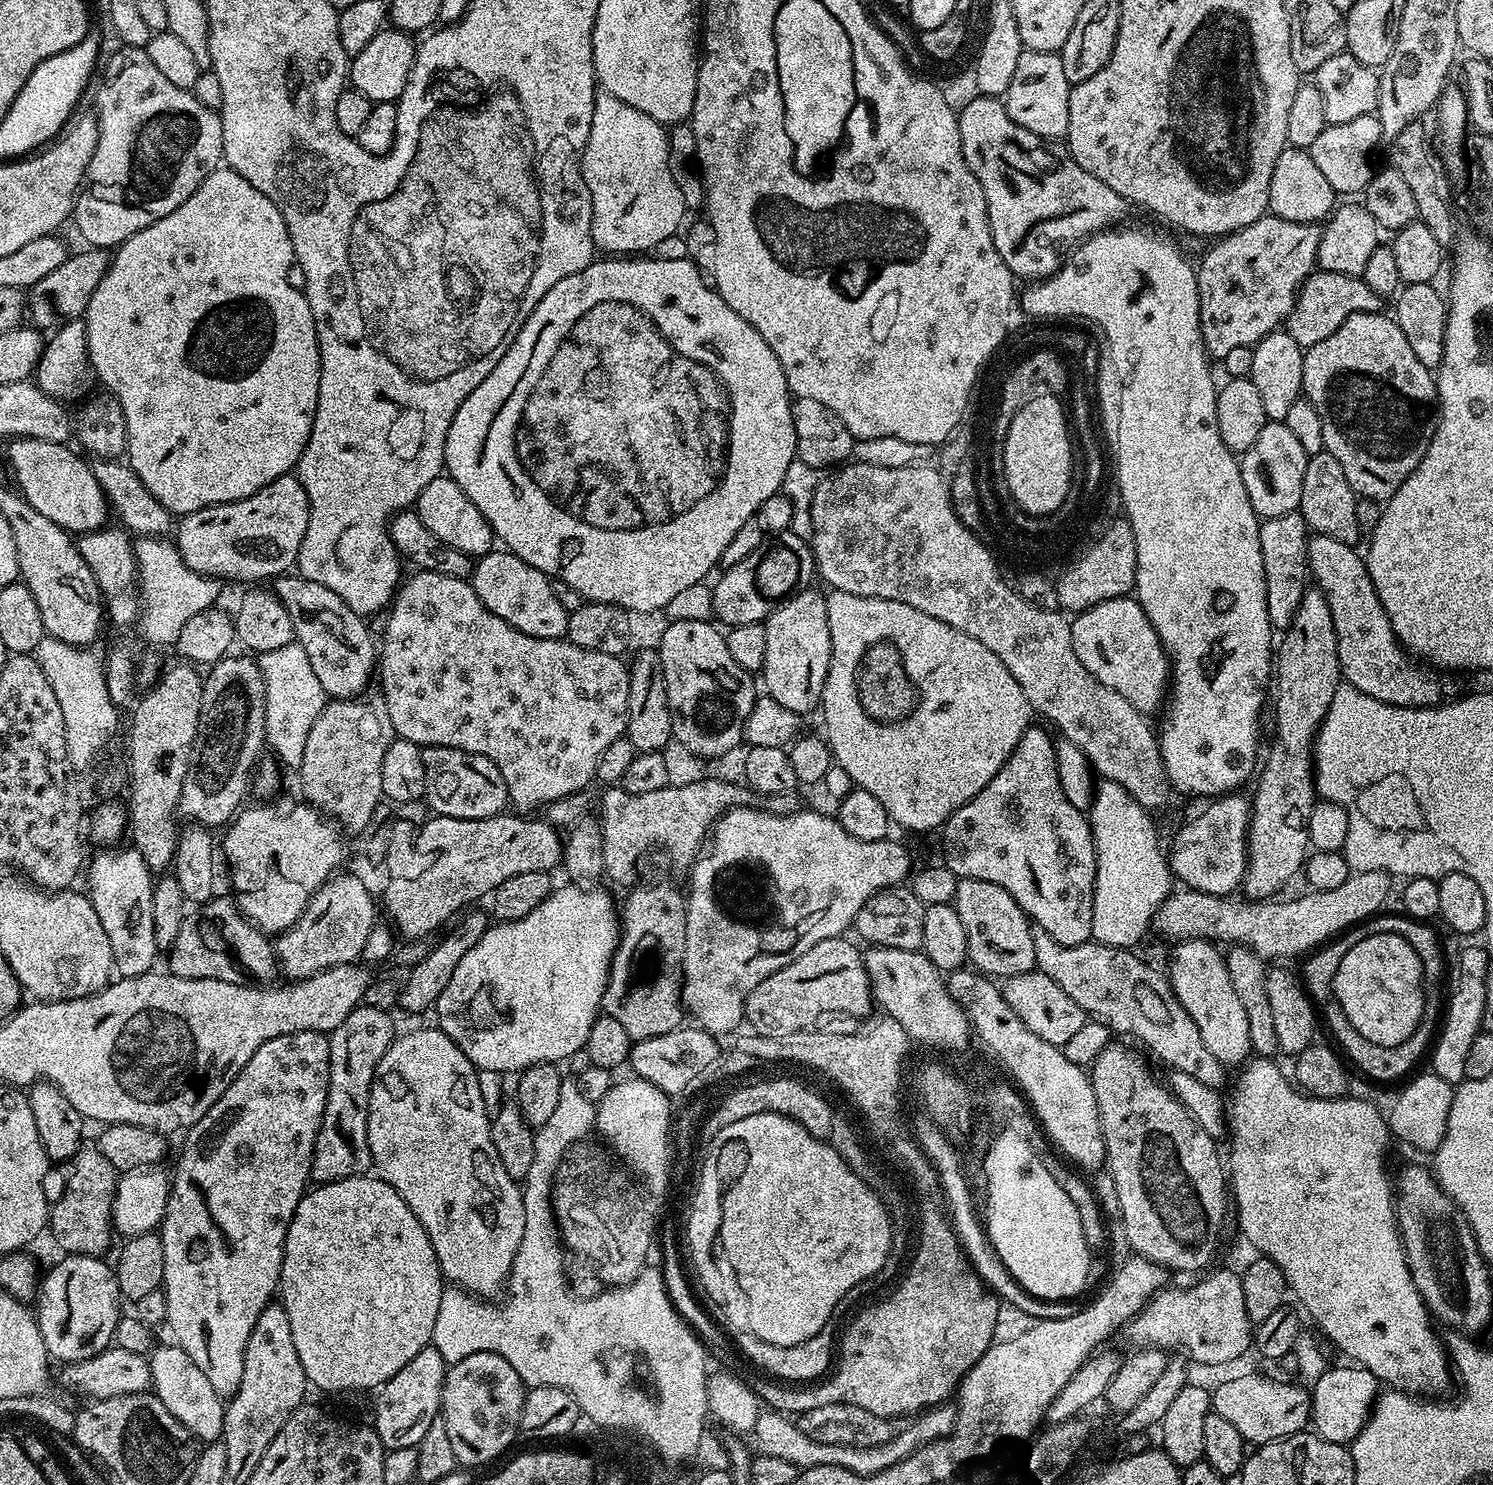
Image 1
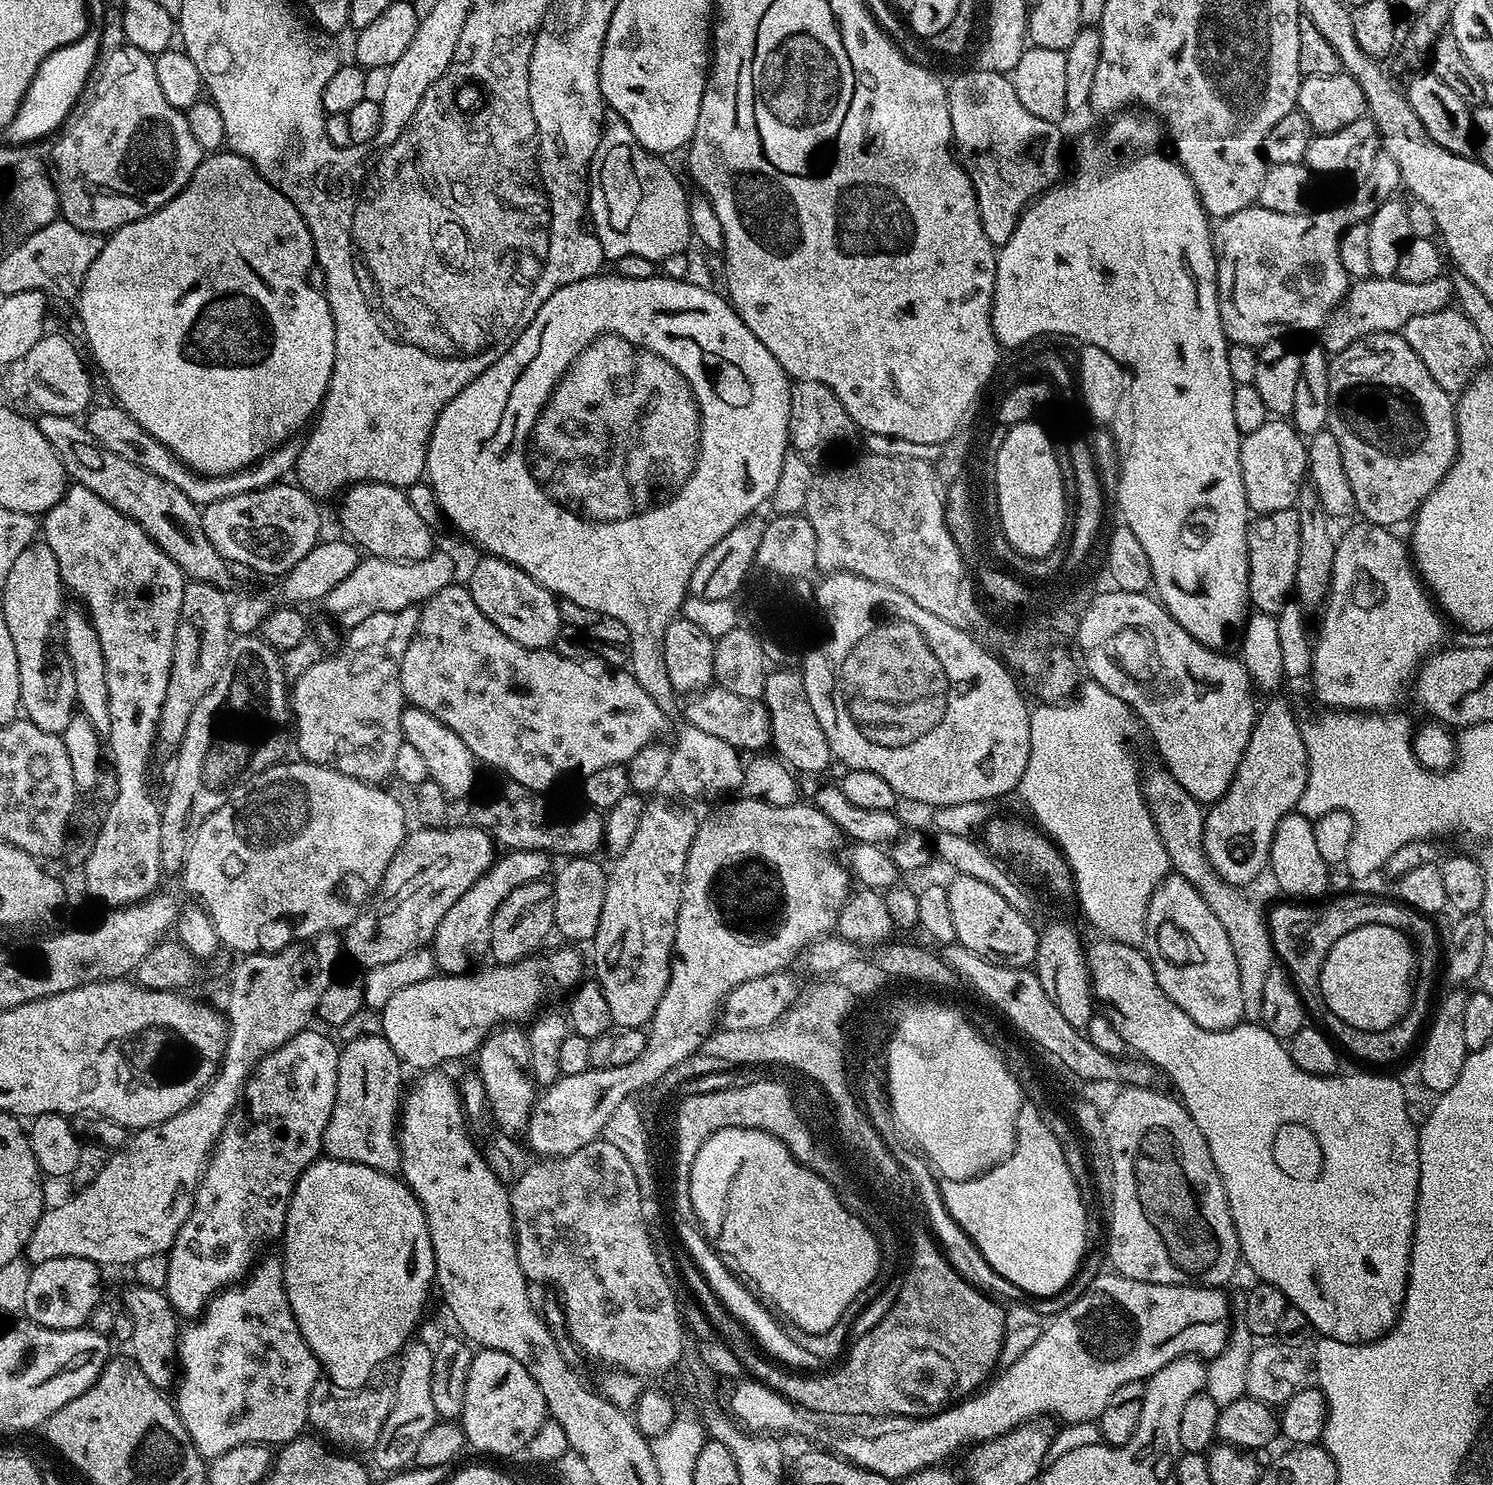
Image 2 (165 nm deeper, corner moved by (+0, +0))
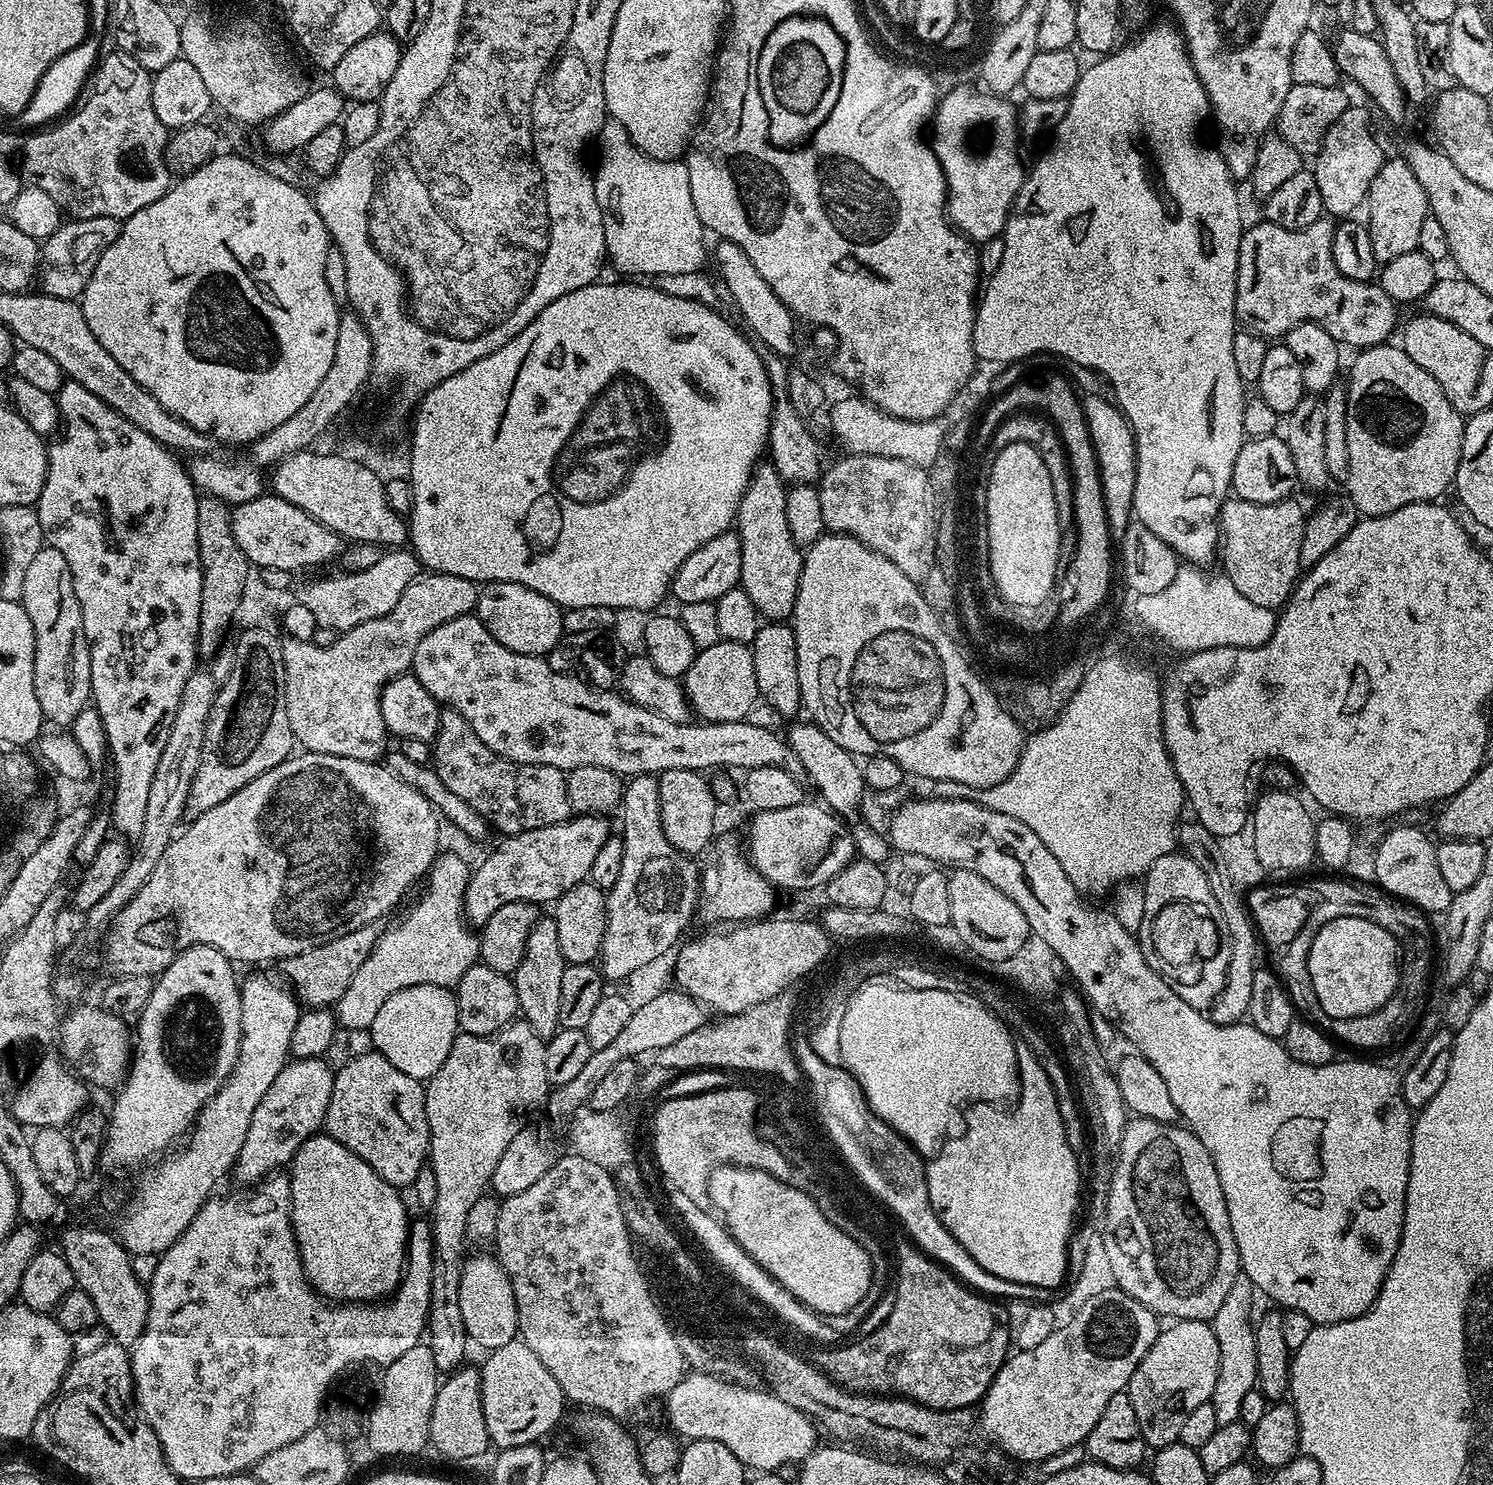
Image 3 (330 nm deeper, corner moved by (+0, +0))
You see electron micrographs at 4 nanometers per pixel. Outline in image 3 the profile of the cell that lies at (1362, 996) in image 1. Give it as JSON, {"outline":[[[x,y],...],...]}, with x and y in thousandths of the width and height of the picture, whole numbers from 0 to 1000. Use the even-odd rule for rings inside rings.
{"outline":[[[894,618],[894,621],[888,621],[883,629],[880,629],[880,634],[876,643],[877,661],[880,661],[880,669],[883,669],[883,675],[891,686],[907,686],[912,683],[918,683],[923,680],[934,669],[938,663],[938,636],[926,624],[920,624],[920,621],[915,621],[915,618]]]}

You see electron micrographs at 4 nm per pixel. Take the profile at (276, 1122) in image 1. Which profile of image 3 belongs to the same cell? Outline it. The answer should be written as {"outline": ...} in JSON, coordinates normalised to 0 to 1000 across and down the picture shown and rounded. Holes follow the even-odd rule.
{"outline":[[[208,712],[207,714],[196,713],[184,726],[184,731],[178,734],[178,739],[173,742],[173,747],[170,747],[170,753],[167,753],[167,761],[165,761],[165,769],[162,769],[162,774],[158,780],[157,792],[161,795],[161,798],[168,799],[174,797],[177,792],[183,791],[190,785],[195,785],[197,777],[202,772],[202,769],[212,764],[217,759],[218,747],[221,745],[222,736],[223,717],[217,712]]]}

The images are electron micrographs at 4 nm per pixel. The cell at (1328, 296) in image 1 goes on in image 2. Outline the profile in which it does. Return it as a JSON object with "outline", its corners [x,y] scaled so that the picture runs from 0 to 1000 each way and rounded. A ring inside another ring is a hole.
{"outline":[[[969,185],[958,187],[958,190],[939,190],[934,186],[911,187],[904,193],[900,202],[892,209],[883,226],[887,237],[894,238],[918,225],[937,224],[950,211],[960,211],[973,204],[973,190]]]}

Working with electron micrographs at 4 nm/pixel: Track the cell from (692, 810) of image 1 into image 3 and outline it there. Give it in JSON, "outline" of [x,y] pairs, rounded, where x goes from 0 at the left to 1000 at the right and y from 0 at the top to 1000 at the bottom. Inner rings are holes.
{"outline":[[[301,476],[295,479],[289,514],[297,529],[316,543],[328,556],[332,558],[332,555],[338,563],[346,563],[352,559],[360,559],[381,552],[378,521],[371,516],[348,514],[332,509],[328,502],[317,494],[315,486]]]}

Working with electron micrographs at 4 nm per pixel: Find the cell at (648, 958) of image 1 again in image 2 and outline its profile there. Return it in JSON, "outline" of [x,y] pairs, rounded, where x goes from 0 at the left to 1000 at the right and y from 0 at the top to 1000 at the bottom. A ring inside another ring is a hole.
{"outline":[[[435,538],[430,545],[427,559],[422,570],[415,576],[412,577],[411,585],[407,585],[407,596],[406,605],[403,607],[403,618],[401,618],[401,626],[397,630],[397,646],[399,648],[398,659],[406,669],[409,677],[411,690],[413,693],[431,693],[437,689],[437,684],[441,680],[441,675],[446,669],[446,664],[450,655],[450,638],[453,631],[454,610],[457,607],[457,597],[459,578],[465,567],[468,557],[468,549],[461,544],[447,541],[445,539]]]}

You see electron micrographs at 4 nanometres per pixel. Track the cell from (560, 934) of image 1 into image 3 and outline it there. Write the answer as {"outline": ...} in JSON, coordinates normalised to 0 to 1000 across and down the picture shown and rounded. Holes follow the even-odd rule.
{"outline":[[[287,663],[275,664],[272,667],[267,667],[267,669],[261,669],[261,672],[256,675],[256,680],[253,680],[248,693],[249,705],[251,708],[255,708],[261,715],[264,715],[264,718],[267,718],[269,723],[275,723],[275,726],[286,729],[293,721],[293,718],[299,715],[307,692],[305,671],[301,666]]]}

